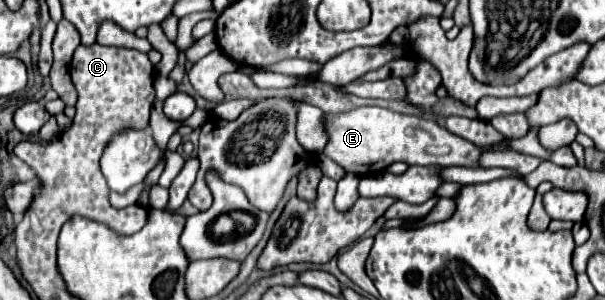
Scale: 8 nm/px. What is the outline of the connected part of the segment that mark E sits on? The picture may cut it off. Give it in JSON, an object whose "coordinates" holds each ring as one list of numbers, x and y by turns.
{"coordinates":[[359,107,347,113,325,113,323,127,329,135,323,153,337,165,341,165,345,171,351,171,355,175,375,173,397,161,427,167,477,167,477,157,481,153,479,147,463,141,461,137,453,137,453,133,449,133,435,121,393,113,381,107]]}

